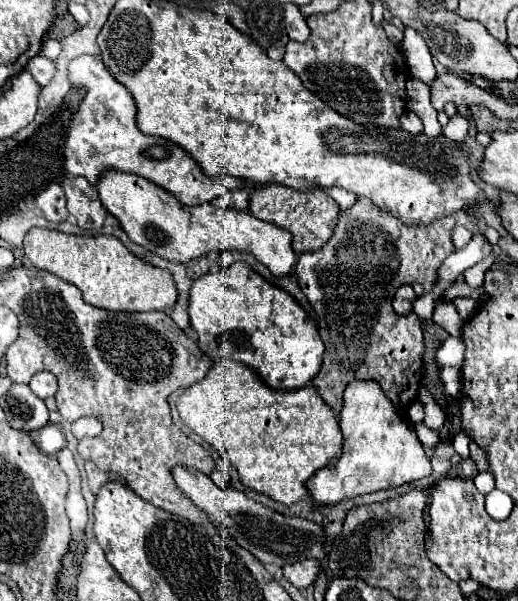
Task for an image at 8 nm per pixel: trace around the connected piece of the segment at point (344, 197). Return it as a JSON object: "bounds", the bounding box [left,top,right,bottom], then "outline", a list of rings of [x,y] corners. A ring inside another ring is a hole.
{"bounds":[326,189,356,209],"outline":[[[328,189],[326,193],[330,193],[330,197],[340,205],[340,209],[348,209],[356,201],[356,195],[350,191],[344,191],[344,189]]]}

